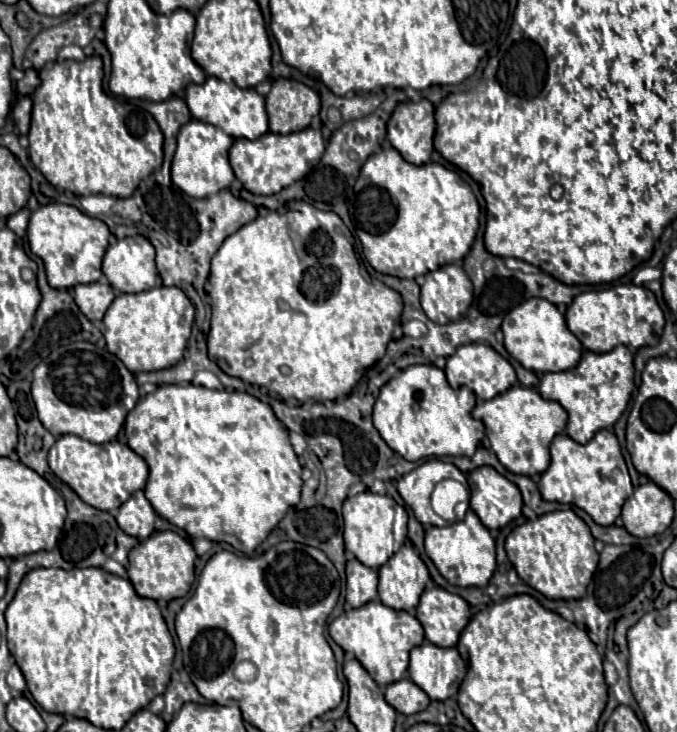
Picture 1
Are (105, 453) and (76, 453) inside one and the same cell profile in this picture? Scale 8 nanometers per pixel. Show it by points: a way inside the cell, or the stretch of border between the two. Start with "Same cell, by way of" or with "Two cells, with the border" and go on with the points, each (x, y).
Same cell, by way of (89, 451)

